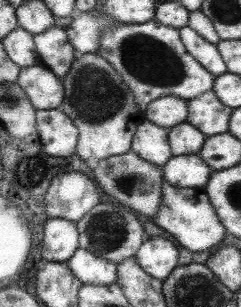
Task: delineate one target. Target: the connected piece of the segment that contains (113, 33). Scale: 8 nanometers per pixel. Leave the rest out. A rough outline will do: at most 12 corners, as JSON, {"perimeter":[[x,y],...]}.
{"perimeter":[[109,21],[94,54],[119,73],[141,113],[187,101],[214,76],[178,30]]}

